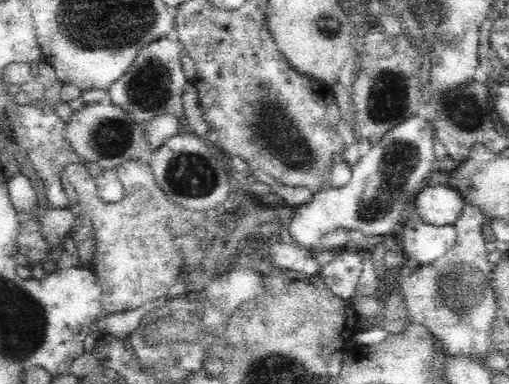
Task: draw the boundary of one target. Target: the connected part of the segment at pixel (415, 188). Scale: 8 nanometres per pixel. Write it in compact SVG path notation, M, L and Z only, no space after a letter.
M412 115L395 125L382 137L382 141L372 146L357 164L352 166L352 177L344 187L317 191L310 202L300 204L292 210L286 227L295 244L302 245L315 255L322 250L316 243L322 235L344 228L358 230L365 236L390 235L394 225L402 219L402 211L408 201L415 201L429 181L434 161L434 132L429 128L430 118Z

